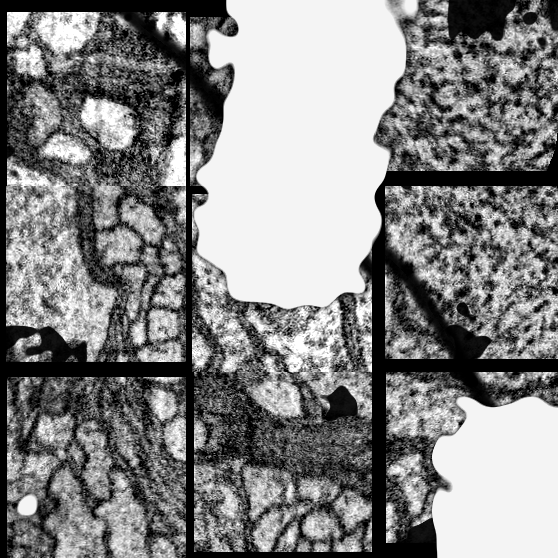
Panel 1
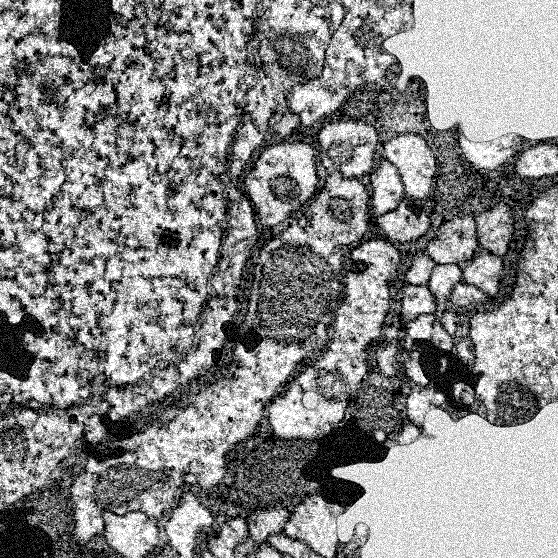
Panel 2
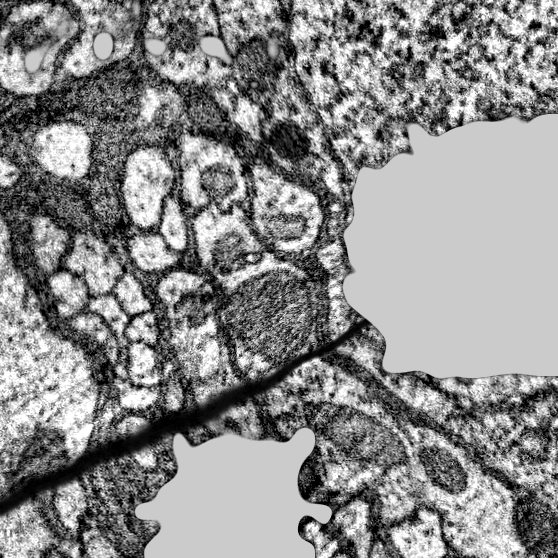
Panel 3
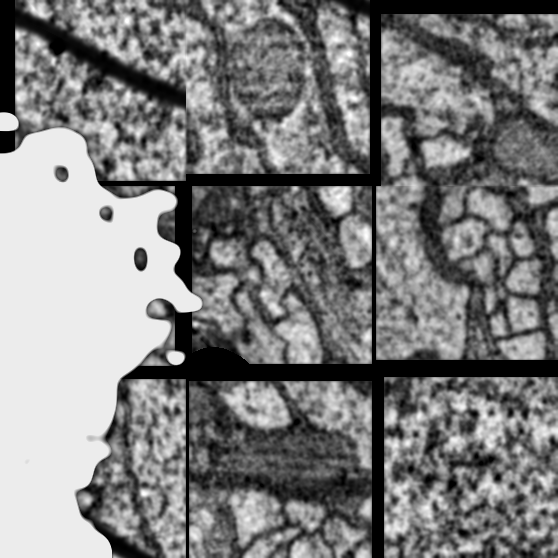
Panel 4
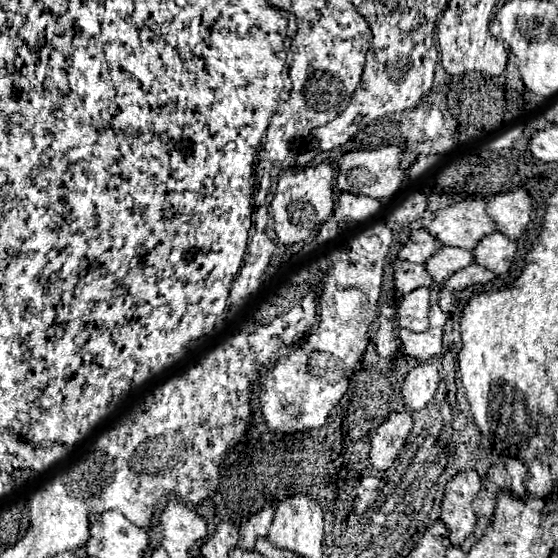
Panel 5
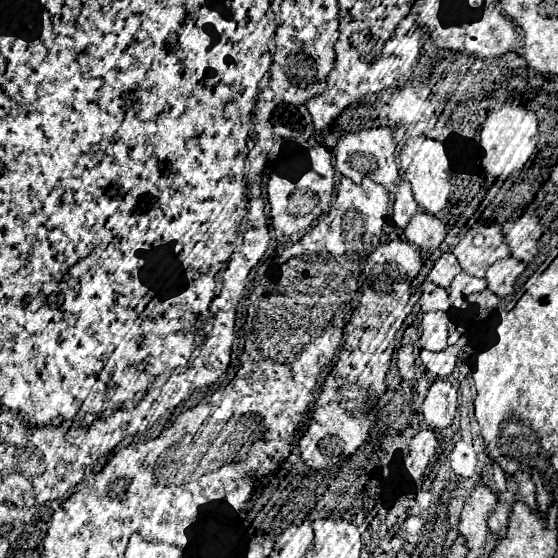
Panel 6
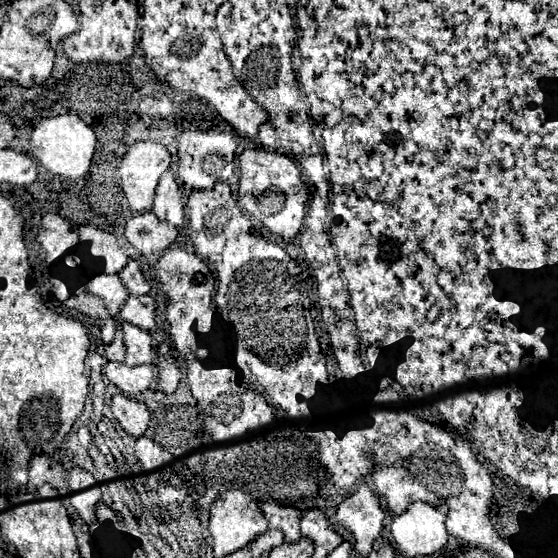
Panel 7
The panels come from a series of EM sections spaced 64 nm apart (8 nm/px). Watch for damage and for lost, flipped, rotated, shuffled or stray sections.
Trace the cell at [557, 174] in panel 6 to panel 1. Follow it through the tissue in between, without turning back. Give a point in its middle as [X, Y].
[67, 148]

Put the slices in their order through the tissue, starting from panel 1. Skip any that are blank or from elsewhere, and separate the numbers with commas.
1, 4, 2, 7, 5, 3, 6

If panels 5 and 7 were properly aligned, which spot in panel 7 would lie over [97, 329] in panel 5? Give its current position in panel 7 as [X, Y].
[472, 326]

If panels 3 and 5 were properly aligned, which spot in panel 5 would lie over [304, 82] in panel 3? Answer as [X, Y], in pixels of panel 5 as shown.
[279, 98]

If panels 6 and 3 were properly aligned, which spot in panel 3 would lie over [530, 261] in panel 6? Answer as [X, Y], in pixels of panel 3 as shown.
[31, 270]

